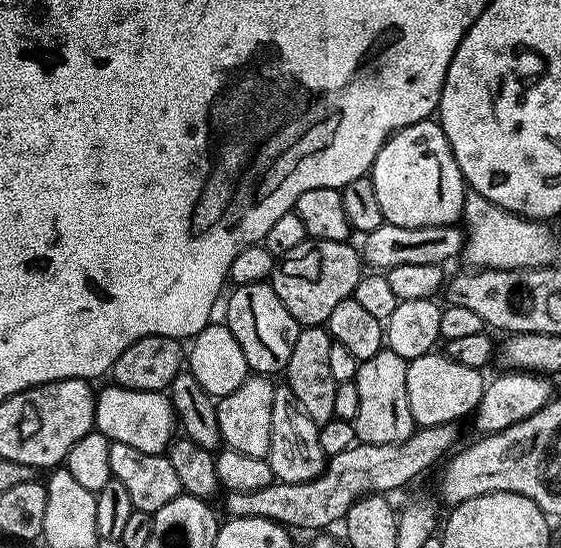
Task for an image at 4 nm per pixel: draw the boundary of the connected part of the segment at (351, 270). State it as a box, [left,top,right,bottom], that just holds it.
[269,239,365,327]

